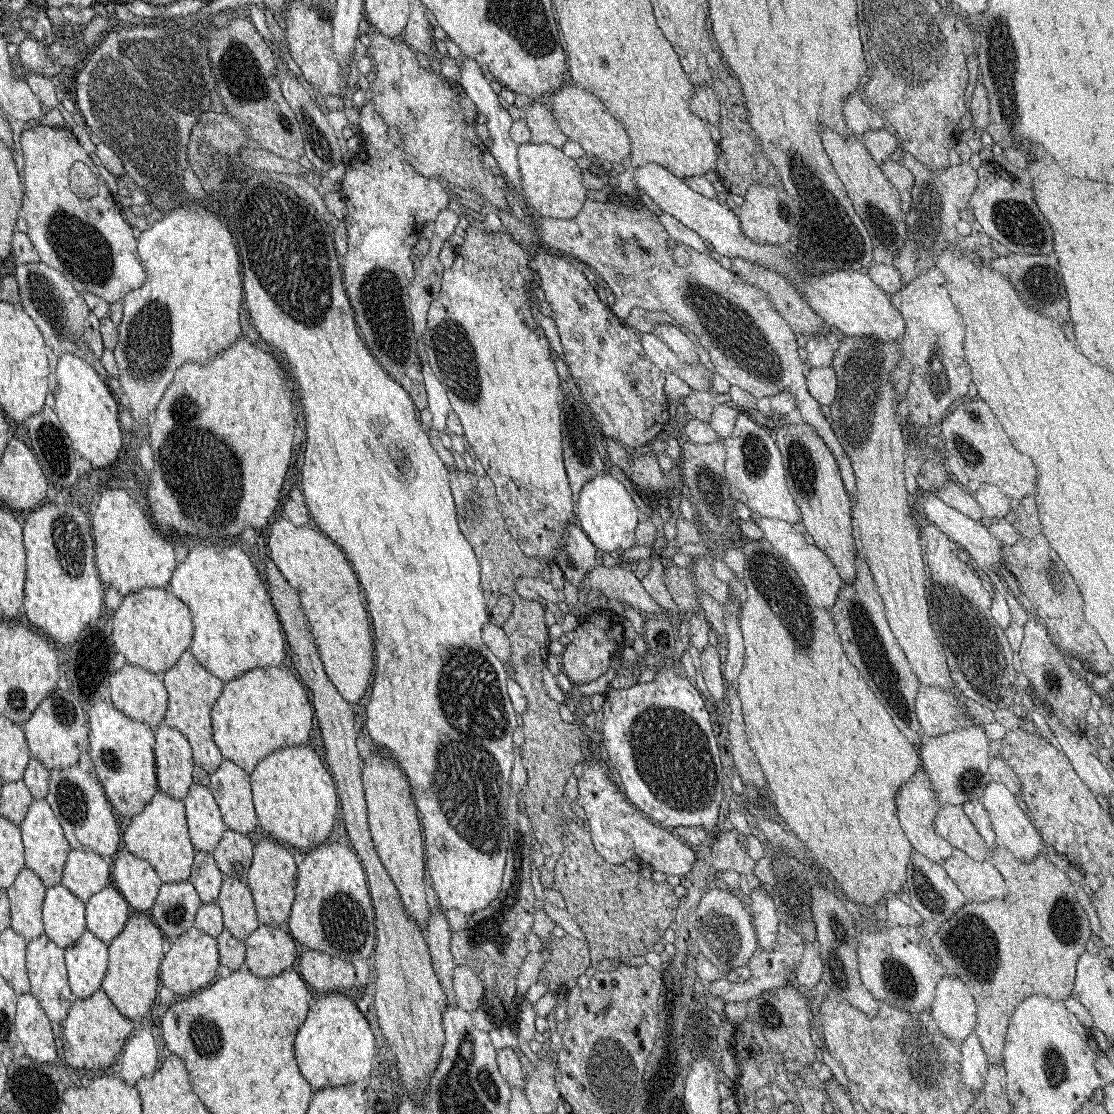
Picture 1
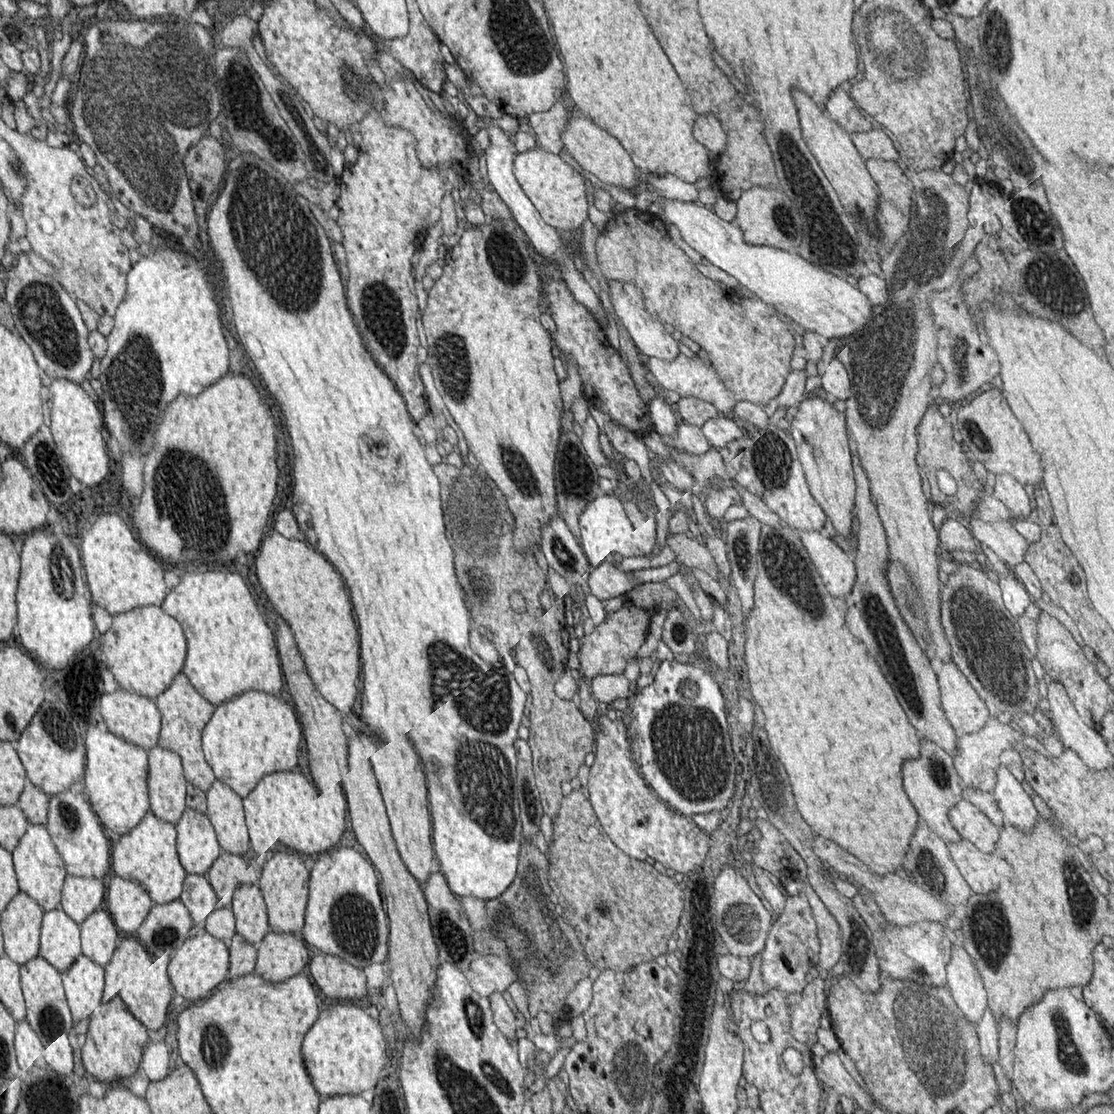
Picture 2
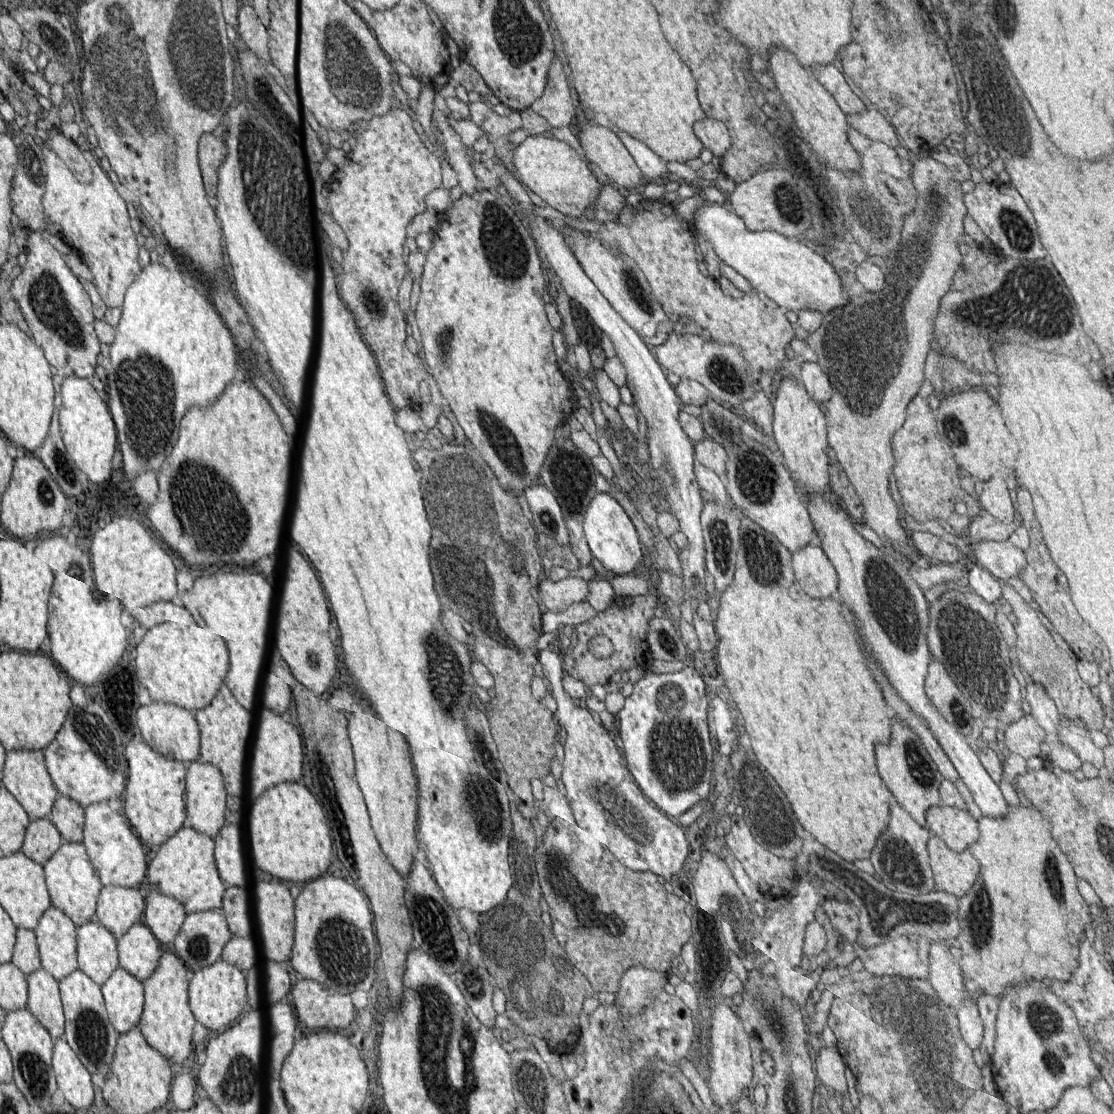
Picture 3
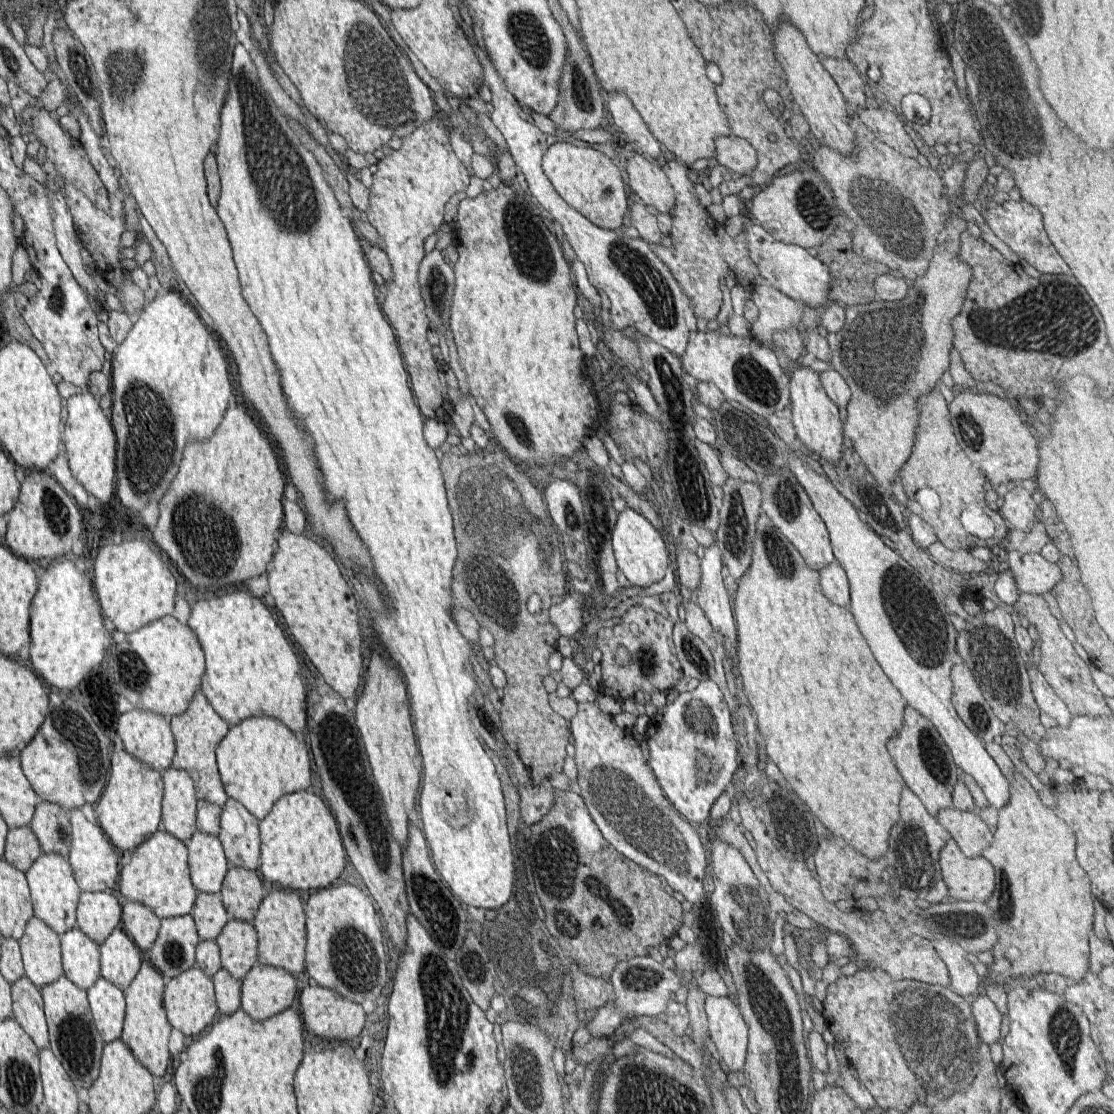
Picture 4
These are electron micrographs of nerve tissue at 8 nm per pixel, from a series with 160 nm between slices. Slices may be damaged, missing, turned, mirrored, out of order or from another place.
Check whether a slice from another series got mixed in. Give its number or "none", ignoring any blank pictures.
none

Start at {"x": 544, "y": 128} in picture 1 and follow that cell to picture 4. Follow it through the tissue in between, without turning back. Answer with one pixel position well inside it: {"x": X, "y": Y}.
{"x": 580, "y": 107}

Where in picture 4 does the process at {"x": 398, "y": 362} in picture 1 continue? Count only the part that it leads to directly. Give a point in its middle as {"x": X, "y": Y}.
{"x": 407, "y": 204}

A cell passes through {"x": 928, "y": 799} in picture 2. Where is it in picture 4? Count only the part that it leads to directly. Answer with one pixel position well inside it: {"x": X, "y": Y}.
{"x": 920, "y": 752}

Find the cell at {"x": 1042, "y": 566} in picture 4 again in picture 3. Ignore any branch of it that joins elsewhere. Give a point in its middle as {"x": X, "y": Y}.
{"x": 1003, "y": 559}

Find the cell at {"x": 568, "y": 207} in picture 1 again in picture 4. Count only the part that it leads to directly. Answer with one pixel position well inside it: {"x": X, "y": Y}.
{"x": 583, "y": 175}

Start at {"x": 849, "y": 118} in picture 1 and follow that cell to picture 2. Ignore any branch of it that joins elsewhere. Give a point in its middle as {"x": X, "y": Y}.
{"x": 840, "y": 105}

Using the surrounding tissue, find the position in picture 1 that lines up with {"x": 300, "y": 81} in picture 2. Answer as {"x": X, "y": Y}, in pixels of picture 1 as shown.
{"x": 309, "y": 73}

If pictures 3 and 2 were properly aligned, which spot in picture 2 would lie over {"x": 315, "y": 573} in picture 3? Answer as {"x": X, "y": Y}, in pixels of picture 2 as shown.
{"x": 339, "y": 589}

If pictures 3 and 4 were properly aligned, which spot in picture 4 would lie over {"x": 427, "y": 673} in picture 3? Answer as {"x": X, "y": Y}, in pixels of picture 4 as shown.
{"x": 453, "y": 680}

